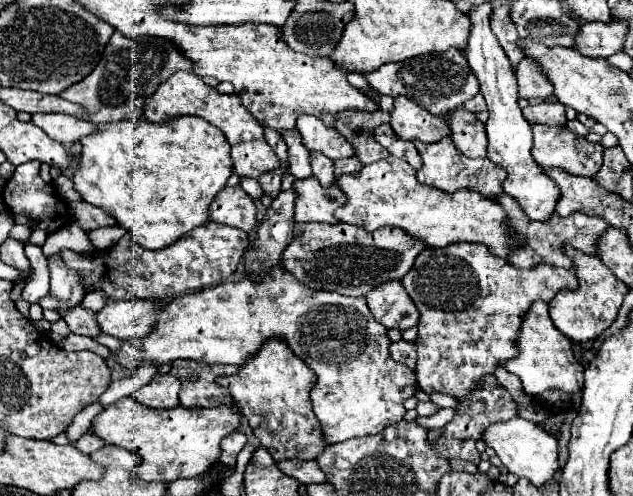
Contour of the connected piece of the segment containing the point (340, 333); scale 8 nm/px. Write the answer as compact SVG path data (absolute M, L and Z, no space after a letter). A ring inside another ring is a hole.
M274 266L270 276L260 280L260 284L252 284L252 280L242 278L234 284L222 282L202 292L176 296L160 310L158 320L148 336L124 340L120 350L114 352L114 356L118 364L130 372L142 366L142 362L154 362L154 366L162 366L174 360L238 366L246 362L246 358L256 354L268 338L282 338L292 348L292 352L300 360L304 360L306 366L316 374L312 400L314 414L320 422L320 430L326 444L338 444L360 436L374 436L382 432L386 426L400 422L406 414L404 400L414 396L416 376L408 370L408 366L402 366L390 358L390 340L386 336L386 328L374 320L370 308L366 306L366 300L310 290L302 286L282 266Z

